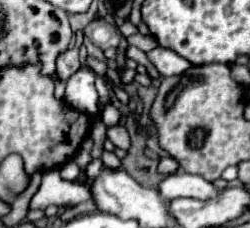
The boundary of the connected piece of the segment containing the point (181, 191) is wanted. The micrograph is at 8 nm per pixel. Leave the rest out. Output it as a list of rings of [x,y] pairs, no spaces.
[[[175,173],[175,175],[167,175],[161,185],[159,185],[159,193],[163,199],[179,199],[179,197],[191,197],[191,199],[199,199],[199,201],[207,201],[211,197],[219,195],[219,189],[203,179],[201,175],[189,175],[189,173]]]

